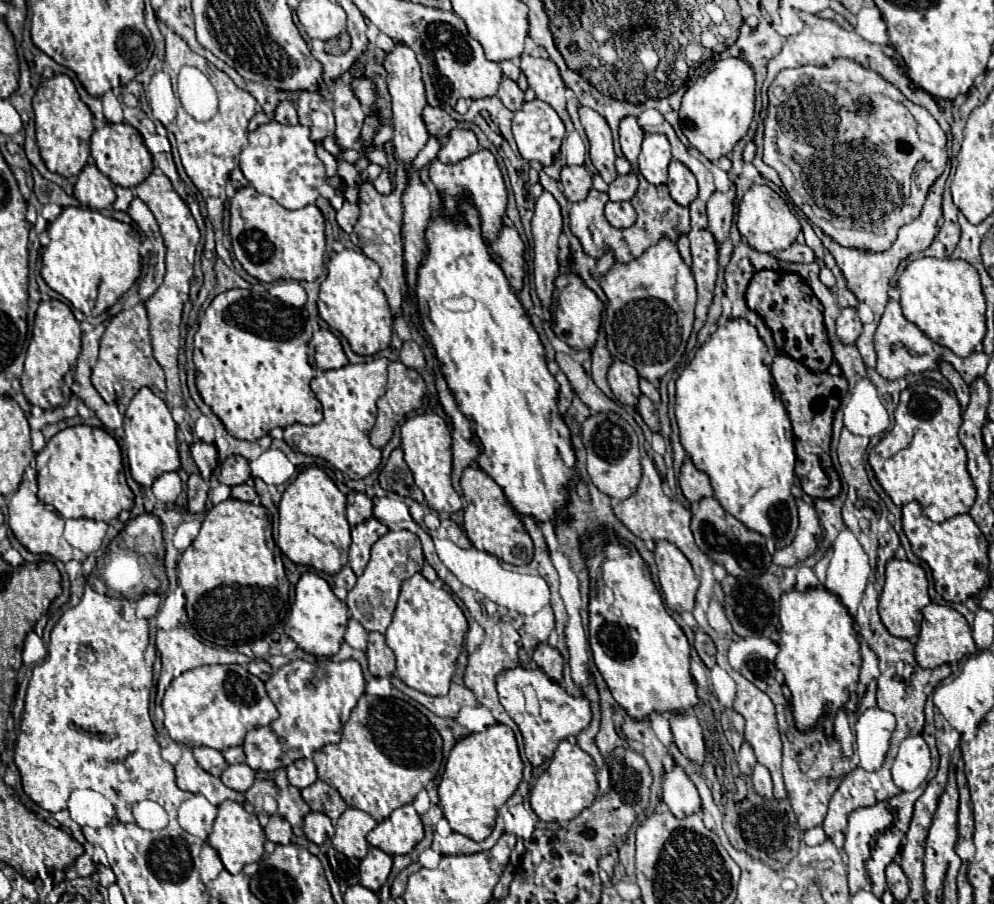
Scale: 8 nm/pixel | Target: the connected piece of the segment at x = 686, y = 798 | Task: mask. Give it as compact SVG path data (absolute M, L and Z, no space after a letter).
M678 765L670 773L666 773L662 801L668 805L670 813L676 819L684 819L694 813L700 813L700 795L694 783L684 773L684 769Z

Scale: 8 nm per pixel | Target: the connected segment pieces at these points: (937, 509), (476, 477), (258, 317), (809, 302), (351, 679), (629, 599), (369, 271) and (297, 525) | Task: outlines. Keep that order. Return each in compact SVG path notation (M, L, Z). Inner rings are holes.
M910 385L900 393L900 403L894 411L894 417L896 425L892 427L892 431L888 431L868 455L878 483L890 495L894 505L904 507L910 501L918 501L924 507L926 515L938 523L954 515L968 513L976 499L976 489L966 469L966 451L958 439L958 429L962 423L958 399L932 385Z
M466 467L460 479L460 487L464 491L466 507L464 507L464 529L472 541L472 545L480 551L492 553L498 559L512 565L526 565L532 559L532 541L524 531L518 515L508 505L502 487L496 485L482 469Z
M230 289L214 297L194 336L196 387L204 403L224 423L232 437L258 441L274 427L284 429L294 423L316 425L322 421L322 405L310 389L310 381L316 377L312 335L312 327L302 309L286 305L268 293Z
M758 271L756 279L748 285L746 303L772 331L778 353L800 361L814 373L828 371L832 365L832 349L822 323L822 303L816 295L812 295L812 289L804 283L804 279L782 271Z
M318 659L318 663L306 663L306 661L292 661L284 667L280 667L268 681L266 681L266 693L276 705L280 717L272 721L264 729L252 729L248 731L244 739L244 753L246 753L246 765L254 771L274 771L278 767L284 767L286 761L292 759L312 759L312 755L330 743L340 743L342 739L342 727L350 717L350 711L356 707L360 695L364 693L364 675L358 661L340 661L334 663L330 659Z
M592 541L584 545L584 549L592 555L586 563L590 567L600 567L598 575L592 577L592 593L590 593L590 647L592 657L602 673L612 697L618 705L628 713L634 721L650 719L652 713L688 713L698 705L696 683L690 675L690 645L684 631L678 623L668 615L658 589L654 587L648 567L634 547L626 547L622 543L606 543L592 553Z
M344 249L332 255L326 281L320 285L320 317L330 325L330 329L340 331L348 339L352 351L358 355L374 355L390 345L394 317L386 303L384 291L378 287L378 279L380 267L372 259L360 251Z
M318 467L304 469L296 481L284 491L280 499L280 535L278 535L278 547L282 553L296 565L306 565L316 571L324 571L328 575L336 575L346 563L348 563L348 545L350 545L350 525L346 521L346 497L338 491L338 487L332 483L332 479Z

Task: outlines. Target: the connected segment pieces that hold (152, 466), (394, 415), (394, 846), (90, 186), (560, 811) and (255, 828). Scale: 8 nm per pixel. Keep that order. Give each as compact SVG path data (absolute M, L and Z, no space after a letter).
M142 387L130 401L126 413L124 413L124 443L130 463L130 473L136 483L150 487L156 477L160 477L166 471L178 471L180 459L178 459L178 441L176 441L176 423L170 415L170 409L166 403L154 395L148 387Z
M400 361L390 363L386 393L378 399L378 415L376 425L370 431L370 443L382 449L390 441L394 427L402 423L410 411L420 407L424 393L426 385L418 371L402 365Z
M404 805L392 811L386 821L378 823L366 839L372 847L378 847L388 855L408 855L424 839L424 825L416 809Z
M88 163L78 175L78 181L74 185L74 197L80 201L82 207L108 209L116 201L114 183L104 173L100 173L94 163Z
M560 741L554 749L552 761L548 769L538 777L532 793L530 793L530 805L534 813L542 821L570 821L578 817L586 807L590 807L598 795L598 779L596 779L596 765L594 759L584 753L576 743Z
M224 801L218 805L218 817L216 817L214 829L206 841L210 847L214 847L214 851L222 859L226 871L230 871L232 875L240 873L244 865L260 861L260 857L264 855L264 829L260 827L256 815L248 813L236 801Z

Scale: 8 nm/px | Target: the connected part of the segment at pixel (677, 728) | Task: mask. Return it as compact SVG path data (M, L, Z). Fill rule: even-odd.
M670 715L670 727L674 735L674 743L678 745L680 753L686 755L692 763L702 765L704 763L704 739L702 739L702 727L696 719L696 715Z

